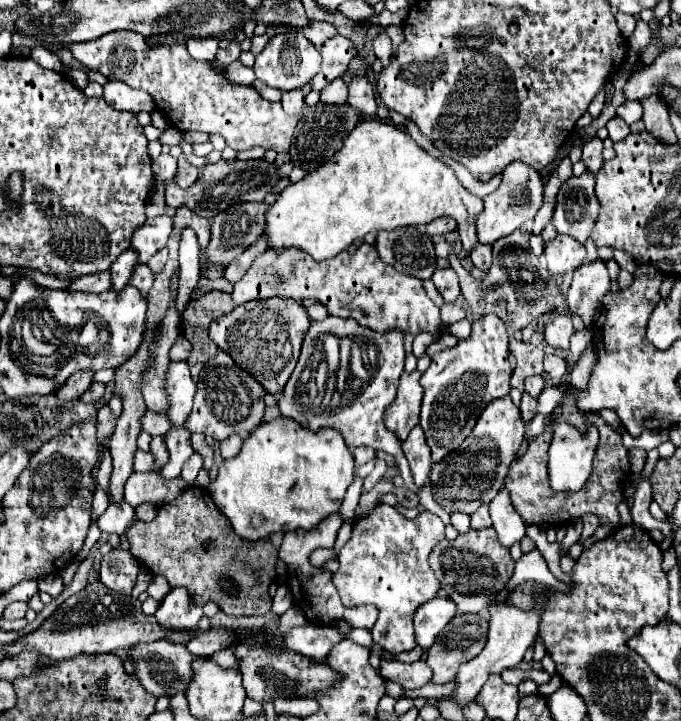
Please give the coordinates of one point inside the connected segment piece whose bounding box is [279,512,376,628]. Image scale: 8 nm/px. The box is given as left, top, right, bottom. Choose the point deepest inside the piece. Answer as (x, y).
(312, 589)

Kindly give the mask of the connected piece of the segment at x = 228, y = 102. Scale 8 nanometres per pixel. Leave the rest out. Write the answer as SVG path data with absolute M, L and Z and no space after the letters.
M111 32L99 40L87 44L71 44L73 56L89 70L101 72L107 80L123 80L131 88L145 90L157 104L157 108L167 116L173 128L181 132L207 132L221 134L227 146L235 150L249 150L261 146L265 150L273 148L277 152L287 152L293 140L293 130L297 126L297 116L287 116L281 102L263 100L253 86L233 84L225 74L215 72L209 62L193 60L185 44L171 46L133 46L123 34Z

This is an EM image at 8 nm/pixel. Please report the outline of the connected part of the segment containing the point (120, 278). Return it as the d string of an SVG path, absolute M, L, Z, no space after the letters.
M127 248L117 256L117 260L111 264L111 274L113 274L113 290L115 288L125 288L127 280L131 276L133 266L137 264L137 252L133 248Z

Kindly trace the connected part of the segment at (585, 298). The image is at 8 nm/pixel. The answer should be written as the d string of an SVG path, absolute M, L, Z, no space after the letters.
M603 260L583 264L573 272L573 282L567 292L567 306L585 322L585 326L593 324L601 308L601 298L609 290L609 282L611 278Z

